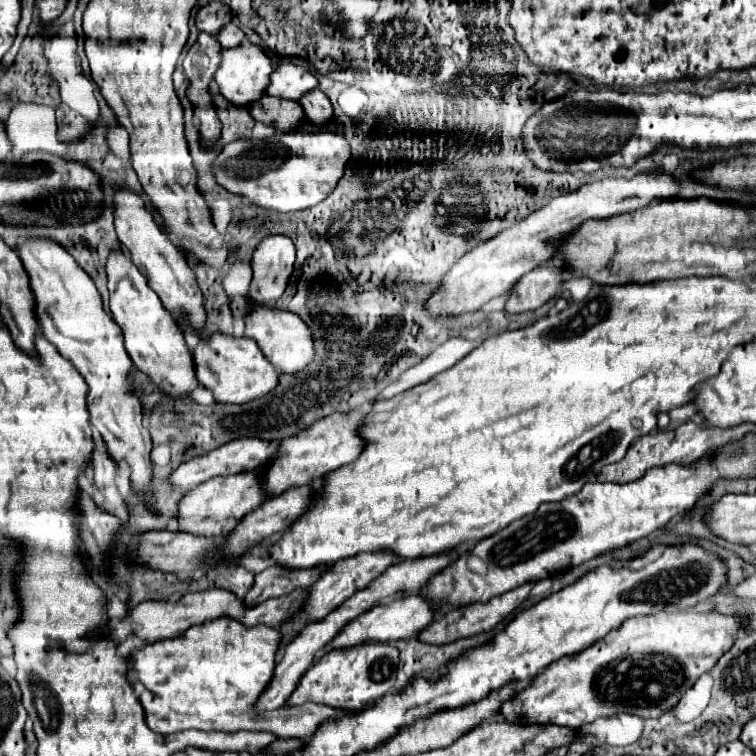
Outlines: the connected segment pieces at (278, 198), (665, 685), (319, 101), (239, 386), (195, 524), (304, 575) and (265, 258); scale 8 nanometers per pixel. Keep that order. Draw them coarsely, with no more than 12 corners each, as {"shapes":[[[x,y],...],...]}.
{"shapes":[[[345,136],[233,140],[217,184],[251,206],[325,200],[351,160]],[[741,616],[627,618],[503,702],[509,724],[659,718]],[[321,90],[299,98],[307,120],[321,126],[331,120],[331,102]],[[201,338],[195,378],[217,402],[243,404],[277,386],[251,338]],[[259,472],[217,476],[177,506],[179,532],[227,536],[269,498]],[[269,566],[255,576],[245,606],[307,590],[319,568]],[[275,234],[251,260],[253,304],[285,292],[295,244]]]}

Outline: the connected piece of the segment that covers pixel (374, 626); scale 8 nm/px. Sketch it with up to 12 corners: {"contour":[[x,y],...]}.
{"contour":[[407,594],[343,626],[329,650],[407,640],[437,614]]}

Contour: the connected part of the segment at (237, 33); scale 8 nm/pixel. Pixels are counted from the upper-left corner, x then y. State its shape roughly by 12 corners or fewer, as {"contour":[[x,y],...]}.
{"contour":[[233,22],[223,26],[217,42],[223,48],[239,46],[245,34]]}

